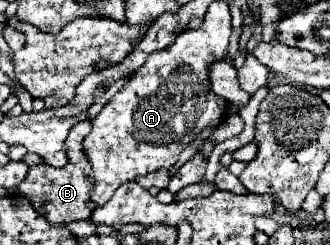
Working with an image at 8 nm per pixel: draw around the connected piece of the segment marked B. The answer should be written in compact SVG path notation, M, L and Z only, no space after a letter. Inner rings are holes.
M81 120L77 122L67 140L65 140L65 152L67 152L67 164L63 168L51 168L49 164L37 164L29 166L29 172L25 180L19 184L19 194L29 198L33 208L43 214L51 224L65 224L71 220L87 220L93 212L93 204L89 202L89 190L93 188L93 178L89 170L89 162L83 152L83 138L91 132L93 124L91 120Z

